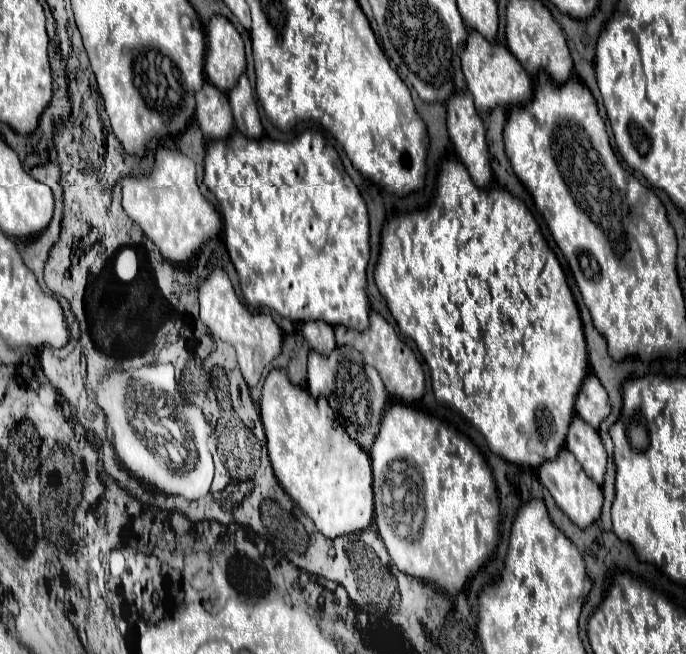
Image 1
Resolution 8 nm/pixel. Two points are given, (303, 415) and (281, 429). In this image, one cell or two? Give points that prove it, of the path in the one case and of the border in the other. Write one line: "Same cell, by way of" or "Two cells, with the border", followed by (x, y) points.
Same cell, by way of (297, 421)

